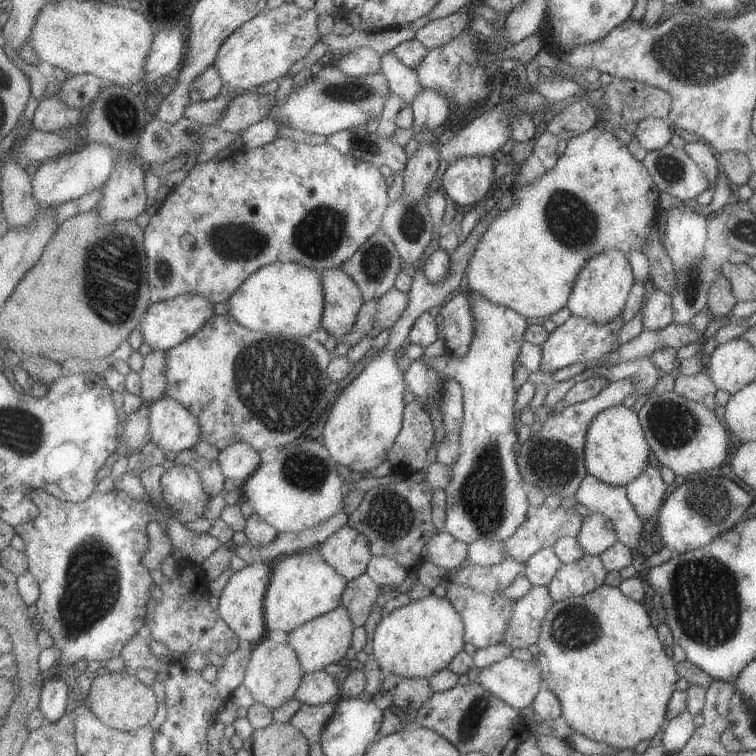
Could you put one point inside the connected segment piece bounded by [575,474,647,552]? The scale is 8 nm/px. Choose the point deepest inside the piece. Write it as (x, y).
(611, 502)

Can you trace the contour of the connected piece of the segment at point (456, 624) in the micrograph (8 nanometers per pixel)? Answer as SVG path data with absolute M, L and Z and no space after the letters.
M432 594L422 600L412 600L407 606L394 610L393 613L382 620L378 631L375 633L374 657L382 671L383 678L401 675L402 677L425 677L430 679L438 672L449 669L454 658L465 652L466 634L464 618L448 596L440 598L440 596Z

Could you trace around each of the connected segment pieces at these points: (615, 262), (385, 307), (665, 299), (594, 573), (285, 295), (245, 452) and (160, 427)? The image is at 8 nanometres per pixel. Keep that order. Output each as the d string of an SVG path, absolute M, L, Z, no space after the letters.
M620 249L601 251L585 263L570 292L567 307L572 315L587 317L597 323L610 323L625 311L634 282L635 276L628 254Z
M391 289L379 302L378 316L375 318L376 333L391 329L402 319L411 304L410 292Z
M655 288L650 292L646 306L642 310L642 323L645 330L660 331L673 322L671 296Z
M584 554L575 562L565 563L549 588L556 601L566 601L602 587L606 576L599 556Z
M278 262L256 272L230 300L230 314L255 332L309 337L323 328L326 298L322 271L297 263Z
M237 443L225 449L218 460L224 475L238 483L248 483L263 464L260 451L245 443Z
M166 396L151 408L151 436L163 452L180 455L200 444L202 428L187 407Z

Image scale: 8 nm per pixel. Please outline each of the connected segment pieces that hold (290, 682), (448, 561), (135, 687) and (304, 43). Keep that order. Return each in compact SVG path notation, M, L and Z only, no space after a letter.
M268 637L254 646L253 658L248 666L245 686L257 703L276 710L285 706L298 695L307 673L302 667L300 656L289 643L279 644Z
M442 530L428 544L428 556L432 567L440 566L449 572L460 570L469 564L470 545L447 530Z
M128 670L107 673L95 678L92 689L88 692L91 710L107 726L121 732L134 733L149 726L158 714L158 696L154 688L144 684L136 674Z
M295 2L278 9L268 9L243 28L240 28L222 48L216 66L226 88L242 92L256 90L258 86L283 78L294 64L304 60L314 46L321 42L321 16L315 9L299 8Z

